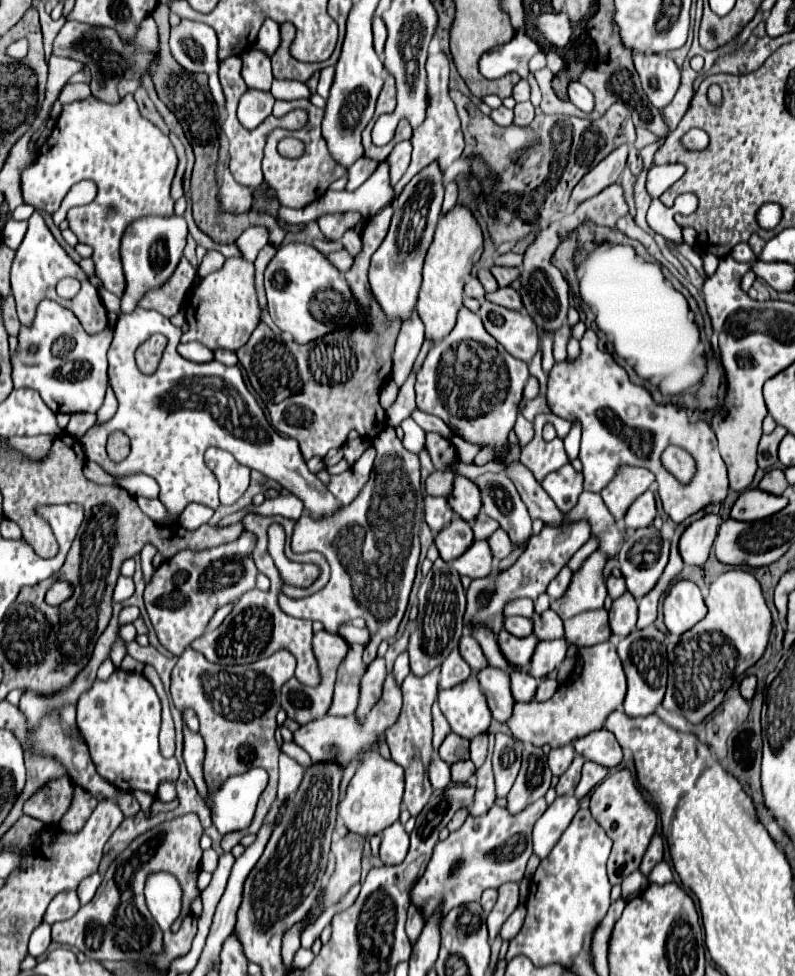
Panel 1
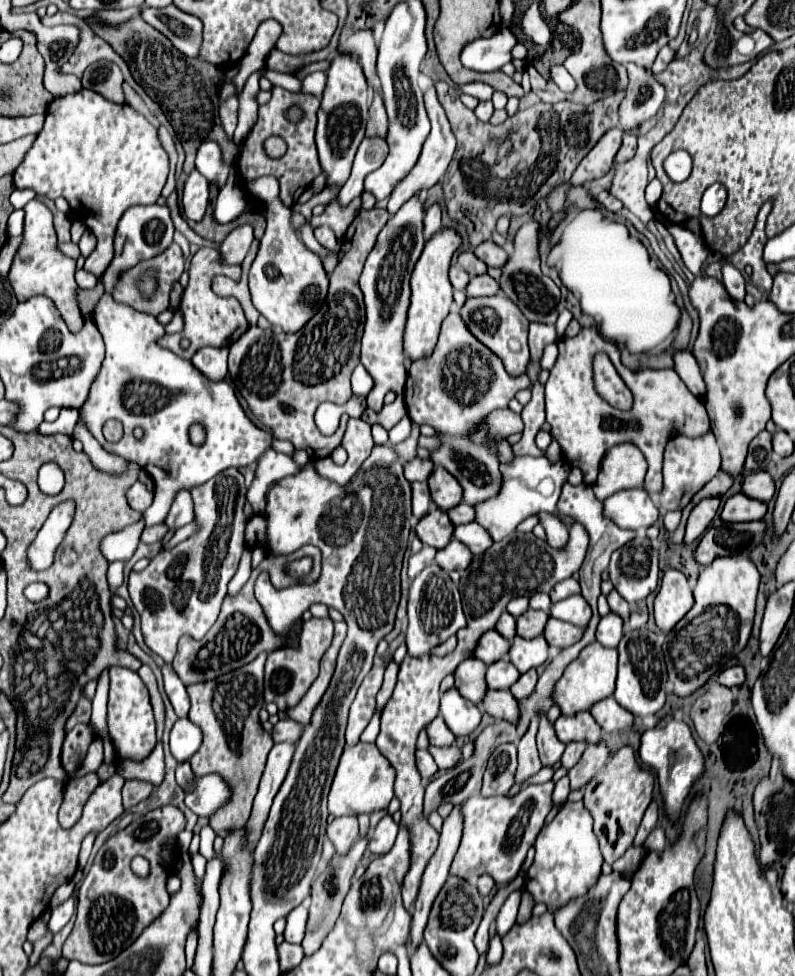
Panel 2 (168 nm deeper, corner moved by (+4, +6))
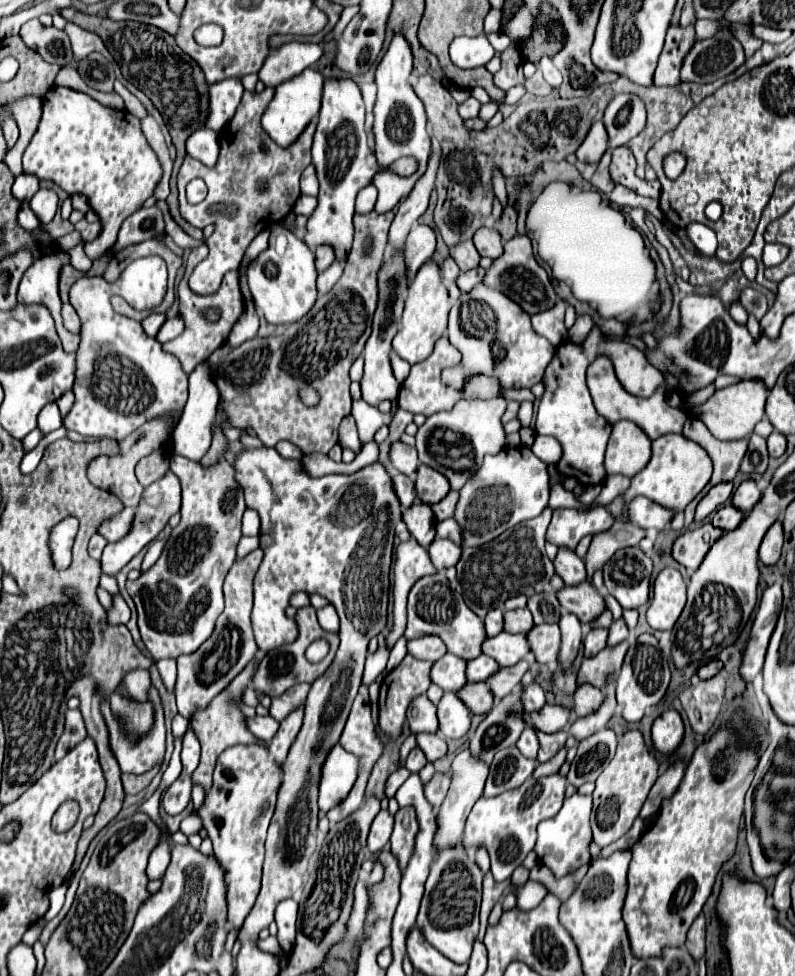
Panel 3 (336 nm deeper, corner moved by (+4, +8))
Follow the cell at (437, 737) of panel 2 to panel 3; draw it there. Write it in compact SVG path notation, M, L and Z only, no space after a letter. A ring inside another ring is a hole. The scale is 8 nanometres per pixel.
M417 697L413 705L409 705L409 729L413 733L437 733L439 721L437 721L437 707L425 697Z

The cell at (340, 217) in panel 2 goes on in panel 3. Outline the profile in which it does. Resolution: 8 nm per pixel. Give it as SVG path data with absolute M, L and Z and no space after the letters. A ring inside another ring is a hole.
M327 79L323 87L323 103L319 111L319 123L313 139L313 165L319 177L317 209L307 221L303 241L315 249L321 243L333 245L337 259L345 261L349 245L353 241L353 215L355 197L367 187L377 173L377 161L367 145L365 133L365 103L361 89L349 79Z

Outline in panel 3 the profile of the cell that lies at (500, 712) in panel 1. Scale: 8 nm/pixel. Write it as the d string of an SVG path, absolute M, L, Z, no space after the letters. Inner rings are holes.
M447 653L439 661L435 661L435 665L431 669L431 681L437 683L443 691L459 693L467 685L465 669L467 669L465 659L453 657L451 653Z

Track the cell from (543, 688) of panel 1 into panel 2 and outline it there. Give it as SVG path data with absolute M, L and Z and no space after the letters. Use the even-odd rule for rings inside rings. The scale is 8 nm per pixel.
M527 671L517 679L517 683L513 683L513 687L509 691L513 695L517 695L517 699L525 699L525 697L529 697L533 693L535 683L537 683L537 673L535 671Z

